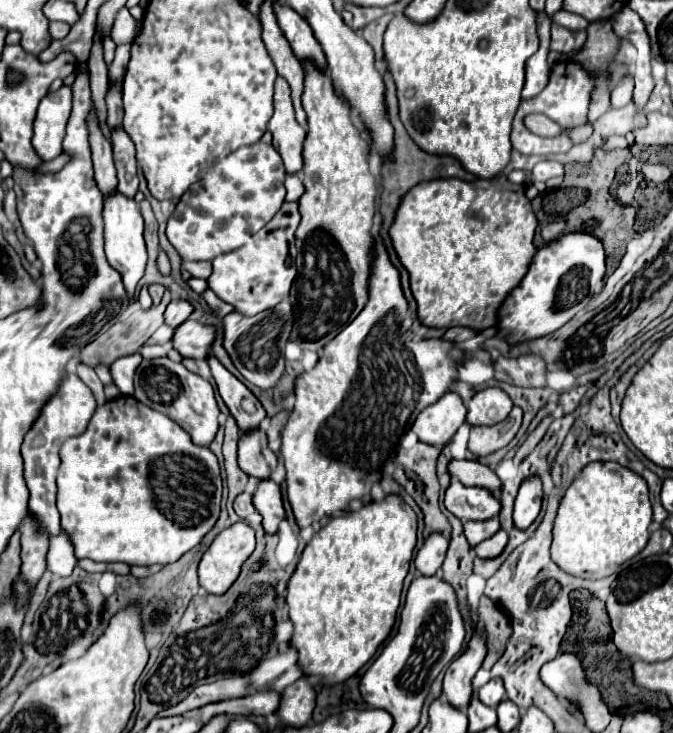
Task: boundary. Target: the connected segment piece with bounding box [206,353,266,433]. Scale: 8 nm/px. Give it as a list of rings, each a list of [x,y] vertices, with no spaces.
[[[214,353],[208,355],[208,367],[212,371],[212,377],[216,381],[218,393],[224,399],[226,407],[230,409],[232,417],[236,419],[240,431],[248,431],[260,425],[260,421],[266,417],[264,407],[260,405],[260,401],[254,397],[254,393],[242,383],[238,381],[218,359]]]

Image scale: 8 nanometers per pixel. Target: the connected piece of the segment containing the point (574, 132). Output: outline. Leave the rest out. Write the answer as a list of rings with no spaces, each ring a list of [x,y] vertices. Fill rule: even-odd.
[[[586,123],[586,125],[580,125],[580,127],[576,127],[576,129],[568,129],[566,131],[566,135],[570,137],[570,141],[574,141],[574,143],[582,143],[582,141],[586,141],[590,135],[592,135],[592,125],[590,123]]]

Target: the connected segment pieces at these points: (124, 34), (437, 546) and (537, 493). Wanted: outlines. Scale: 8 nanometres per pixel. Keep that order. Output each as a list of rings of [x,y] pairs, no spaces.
[[[122,7],[118,13],[116,13],[116,19],[114,19],[114,25],[110,29],[112,33],[112,39],[116,43],[130,43],[136,35],[136,19],[128,13],[126,7]]]
[[[434,533],[426,539],[424,547],[416,553],[416,559],[414,559],[414,565],[416,565],[416,571],[420,575],[436,575],[444,557],[446,557],[446,549],[448,549],[448,539],[440,533]]]
[[[538,477],[526,479],[518,491],[516,503],[514,503],[514,513],[512,513],[512,521],[516,529],[528,529],[530,523],[538,517],[540,513],[540,505],[542,505],[542,481]]]

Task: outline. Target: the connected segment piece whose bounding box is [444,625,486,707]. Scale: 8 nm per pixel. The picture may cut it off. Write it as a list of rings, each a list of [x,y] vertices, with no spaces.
[[[480,625],[474,627],[474,635],[466,645],[466,651],[460,653],[444,673],[444,695],[454,707],[466,707],[472,697],[472,677],[480,669],[486,657],[486,637]]]

